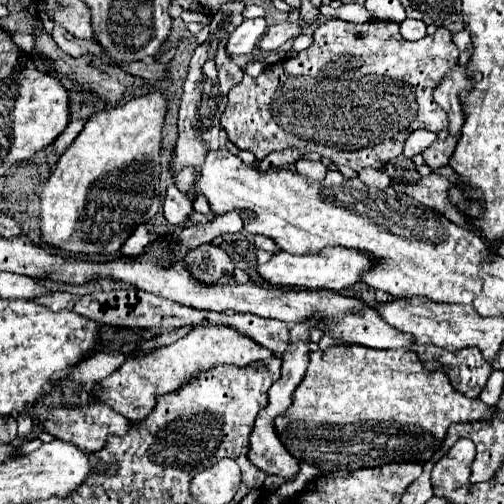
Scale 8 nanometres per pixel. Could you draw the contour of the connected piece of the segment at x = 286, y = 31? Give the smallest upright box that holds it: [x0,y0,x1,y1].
[259,22,303,50]

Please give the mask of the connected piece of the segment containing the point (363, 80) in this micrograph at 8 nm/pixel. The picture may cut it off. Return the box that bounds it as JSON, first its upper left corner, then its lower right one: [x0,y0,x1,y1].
[221,20,459,170]

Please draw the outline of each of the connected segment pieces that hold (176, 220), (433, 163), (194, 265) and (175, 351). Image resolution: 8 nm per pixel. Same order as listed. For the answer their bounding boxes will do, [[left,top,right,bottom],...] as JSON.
[[163,184,193,226],[423,136,457,168],[185,244,235,282],[97,324,275,422]]

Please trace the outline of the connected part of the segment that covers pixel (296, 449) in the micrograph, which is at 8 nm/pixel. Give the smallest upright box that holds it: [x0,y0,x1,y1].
[275,344,497,472]

